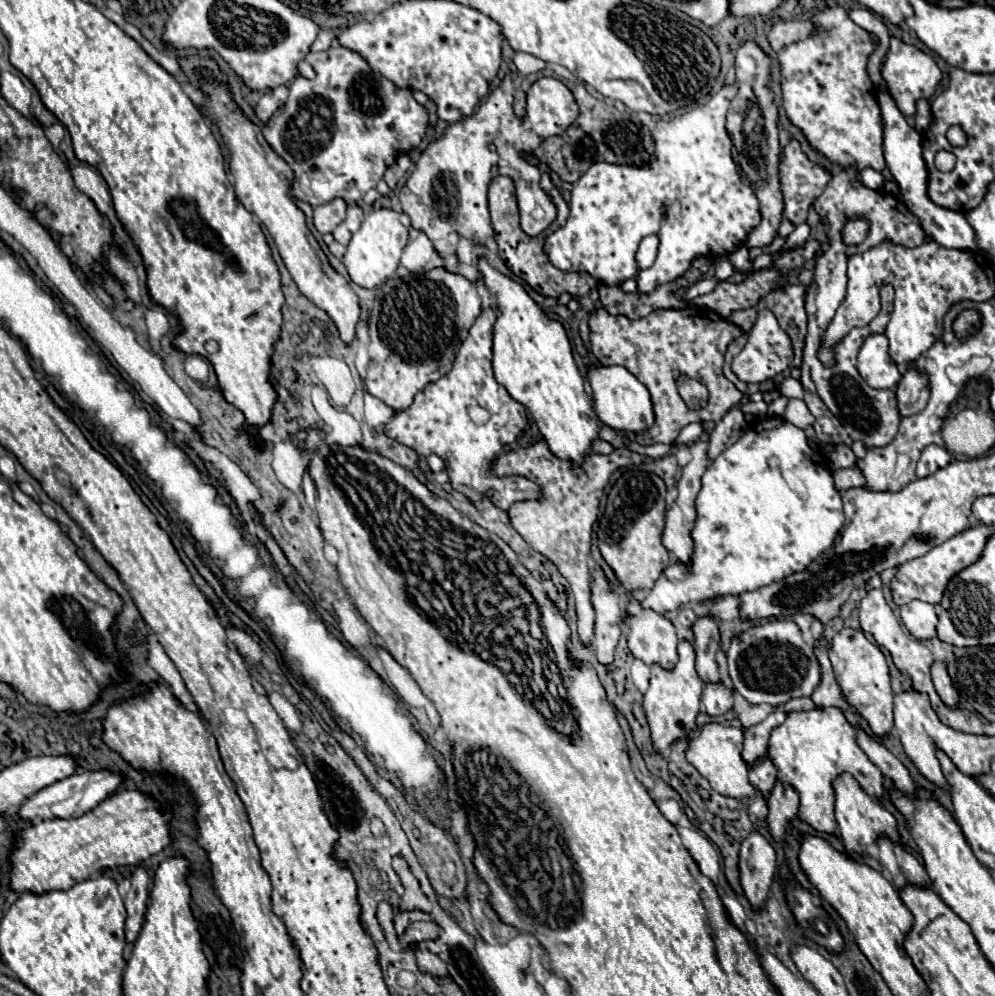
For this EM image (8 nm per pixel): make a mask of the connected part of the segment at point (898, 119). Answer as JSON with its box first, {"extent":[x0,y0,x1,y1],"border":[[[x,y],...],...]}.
{"extent":[882,106,976,250],"border":[[[898,106],[882,108],[882,118],[884,118],[884,160],[886,160],[886,166],[892,172],[894,180],[900,186],[900,198],[906,200],[908,210],[920,220],[924,230],[928,230],[928,234],[932,234],[932,240],[938,242],[940,246],[958,248],[958,250],[976,250],[974,230],[966,222],[964,214],[936,206],[926,194],[928,170],[926,170],[926,162],[922,158],[922,136],[914,128],[908,126],[908,122],[904,120],[904,114],[898,110]]]}

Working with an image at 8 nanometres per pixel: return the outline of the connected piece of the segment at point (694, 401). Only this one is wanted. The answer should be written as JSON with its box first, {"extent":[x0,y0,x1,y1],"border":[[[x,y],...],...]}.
{"extent":[678,376,708,408],"border":[[[680,376],[678,378],[678,392],[690,408],[702,408],[708,402],[708,390],[698,380]]]}

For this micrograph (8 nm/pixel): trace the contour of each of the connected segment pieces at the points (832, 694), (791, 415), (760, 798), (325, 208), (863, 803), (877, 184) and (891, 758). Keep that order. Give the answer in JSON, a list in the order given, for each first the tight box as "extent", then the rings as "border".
[{"extent":[812,640,850,712],"border":[[[822,640],[816,648],[814,648],[818,660],[820,660],[820,666],[822,666],[822,682],[820,686],[814,690],[812,694],[812,700],[816,706],[833,706],[848,712],[850,706],[846,704],[846,700],[842,700],[842,694],[840,694],[840,686],[834,678],[834,672],[832,672],[832,664],[828,660],[828,652],[826,652],[826,642]]]},{"extent":[784,398,814,428],"border":[[[792,398],[788,402],[786,412],[784,412],[784,418],[788,422],[792,422],[794,426],[798,426],[798,428],[808,428],[808,426],[814,424],[814,416],[810,414],[806,402],[804,400],[796,400],[796,398]]]},{"extent":[686,722,768,822],"border":[[[718,722],[704,724],[698,728],[696,734],[690,732],[688,736],[688,748],[686,748],[686,760],[710,782],[712,790],[716,790],[722,796],[740,800],[750,816],[756,816],[756,820],[766,822],[768,818],[768,802],[760,790],[756,790],[748,782],[748,764],[740,756],[742,750],[742,730],[734,726],[724,726]]]},{"extent":[314,198,346,234],"border":[[[334,198],[322,206],[314,208],[314,226],[320,234],[332,232],[346,218],[346,202],[342,198]]]},{"extent":[832,774,898,854],"border":[[[840,774],[836,776],[836,782],[832,784],[836,792],[836,822],[840,828],[842,842],[846,850],[856,852],[856,854],[866,854],[866,846],[870,842],[876,842],[880,834],[888,836],[890,840],[898,842],[898,832],[896,832],[896,818],[876,802],[876,798],[868,796],[862,786],[852,778],[852,774]]]},{"extent":[860,168,884,190],"border":[[[872,168],[862,170],[862,172],[860,172],[860,180],[862,180],[868,188],[872,188],[872,190],[882,190],[882,184],[884,184],[884,176],[882,176],[880,172],[872,170]]]},{"extent":[856,728,914,794],"border":[[[856,728],[856,742],[864,750],[864,754],[882,770],[882,774],[892,778],[894,786],[898,786],[906,794],[914,792],[914,782],[912,782],[906,766],[890,750],[886,750],[876,738],[868,736],[862,728]]]}]

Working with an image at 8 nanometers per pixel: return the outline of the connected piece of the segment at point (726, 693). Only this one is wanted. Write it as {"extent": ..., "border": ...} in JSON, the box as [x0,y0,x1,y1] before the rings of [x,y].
{"extent":[702,682,734,716],"border":[[[706,682],[702,692],[702,704],[710,716],[726,714],[734,704],[732,690],[726,688],[722,682]]]}

